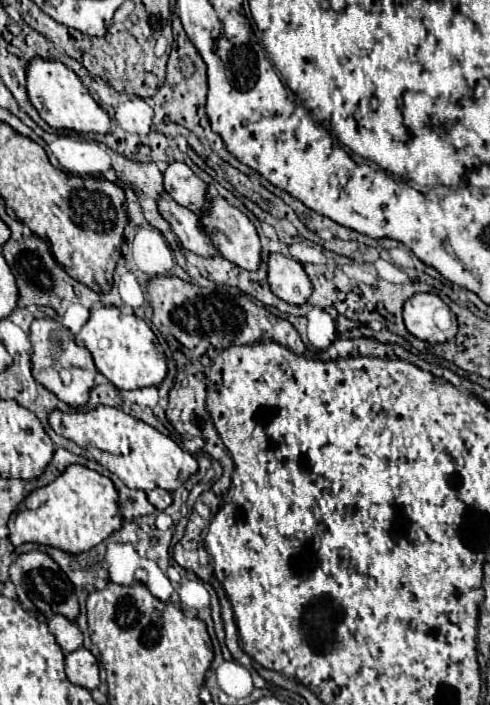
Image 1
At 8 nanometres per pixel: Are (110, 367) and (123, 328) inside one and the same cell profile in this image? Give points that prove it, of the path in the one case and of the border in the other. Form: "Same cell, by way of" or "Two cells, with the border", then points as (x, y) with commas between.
Same cell, by way of (115, 346)

